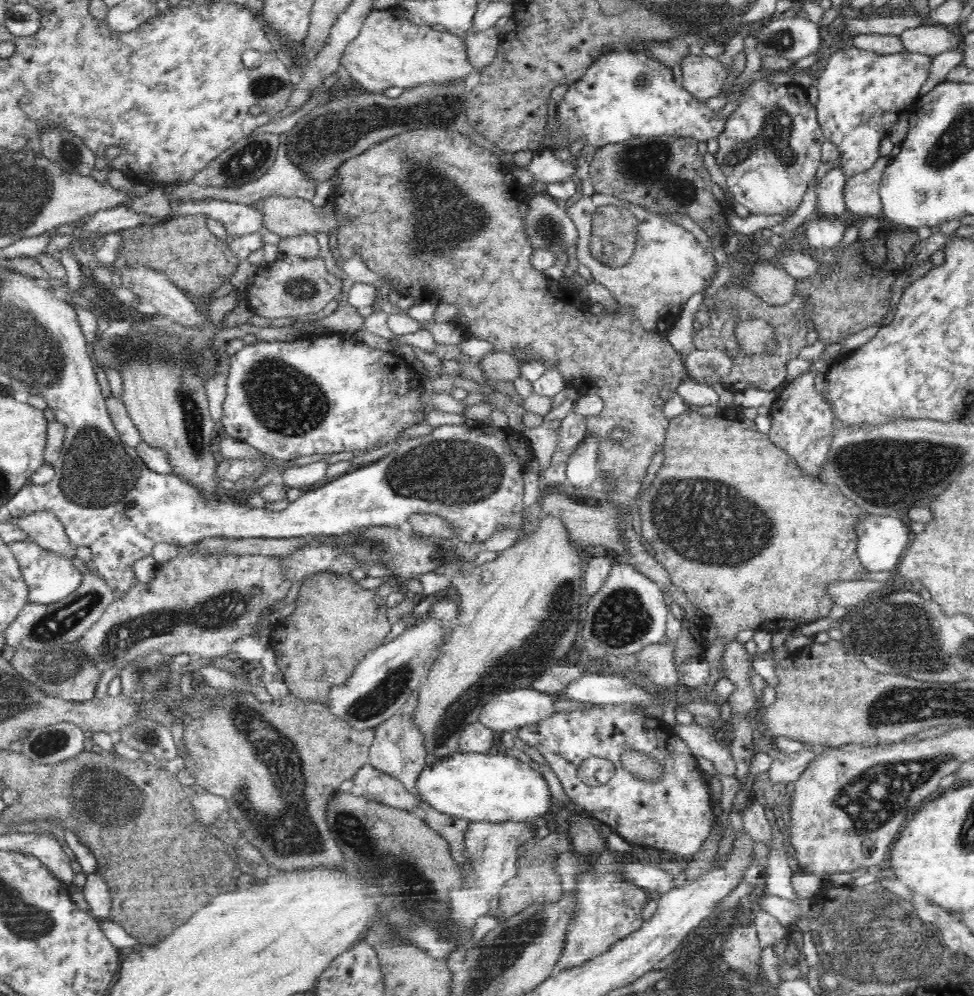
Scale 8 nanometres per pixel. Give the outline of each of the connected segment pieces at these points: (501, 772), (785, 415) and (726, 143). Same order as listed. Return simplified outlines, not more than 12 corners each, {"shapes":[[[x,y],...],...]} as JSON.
{"shapes":[[[508,755],[424,765],[416,796],[471,822],[542,821],[550,789]],[[812,370],[777,394],[772,443],[824,482],[835,418]],[[752,74],[715,158],[750,214],[794,212],[826,140],[807,89]]]}

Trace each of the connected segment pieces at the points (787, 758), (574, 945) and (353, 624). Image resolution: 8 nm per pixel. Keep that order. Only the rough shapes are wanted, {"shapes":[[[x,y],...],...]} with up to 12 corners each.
{"shapes":[[[824,748],[774,752],[768,777],[774,785],[796,782]],[[623,876],[580,878],[553,974],[636,932],[652,895]],[[332,571],[270,629],[289,692],[330,691],[384,644],[387,597]]]}

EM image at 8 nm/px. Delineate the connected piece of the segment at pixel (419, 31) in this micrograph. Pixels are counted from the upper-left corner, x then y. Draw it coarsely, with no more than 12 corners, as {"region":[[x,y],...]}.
{"region":[[372,10],[341,66],[382,94],[466,78],[466,43]]}

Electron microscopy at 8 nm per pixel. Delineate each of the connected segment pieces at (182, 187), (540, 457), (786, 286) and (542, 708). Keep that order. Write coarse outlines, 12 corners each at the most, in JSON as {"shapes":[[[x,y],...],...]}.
{"shapes":[[[280,144],[275,163],[239,187],[168,186],[177,200],[215,198],[252,204],[268,196],[311,202],[316,183]],[[573,402],[543,416],[540,426],[523,428],[542,469],[551,466],[561,422]],[[775,261],[751,266],[746,285],[765,303],[784,306],[796,283]],[[533,687],[502,692],[479,721],[514,733],[558,713],[558,695]]]}

